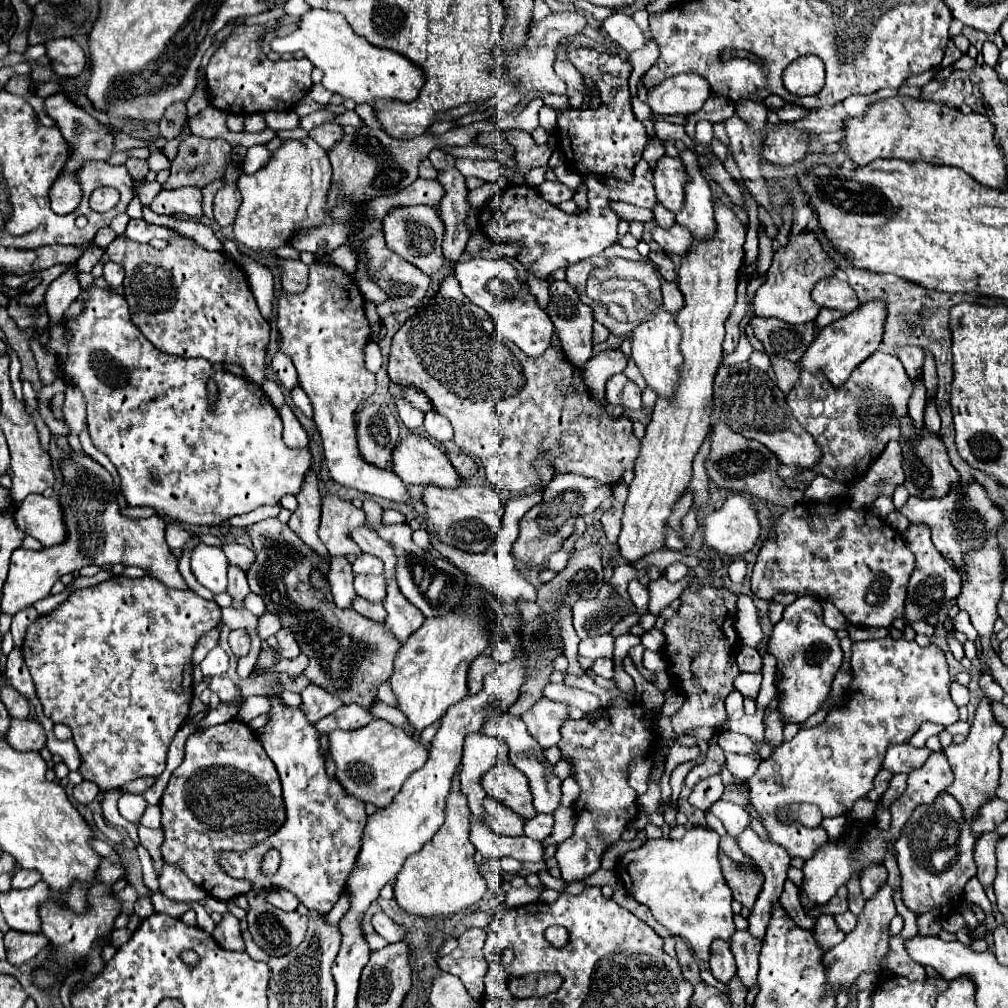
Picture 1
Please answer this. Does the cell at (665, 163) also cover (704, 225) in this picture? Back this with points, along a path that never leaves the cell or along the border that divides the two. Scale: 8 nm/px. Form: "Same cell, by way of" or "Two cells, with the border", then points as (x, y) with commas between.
Two cells, with the border (675, 215), (680, 214), (681, 210), (684, 210), (686, 200), (685, 188), (690, 180), (690, 174), (680, 158)

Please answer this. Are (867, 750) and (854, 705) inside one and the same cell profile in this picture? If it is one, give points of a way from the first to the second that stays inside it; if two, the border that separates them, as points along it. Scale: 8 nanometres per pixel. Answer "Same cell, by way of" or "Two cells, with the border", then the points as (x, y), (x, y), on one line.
Same cell, by way of (869, 748), (859, 725)

